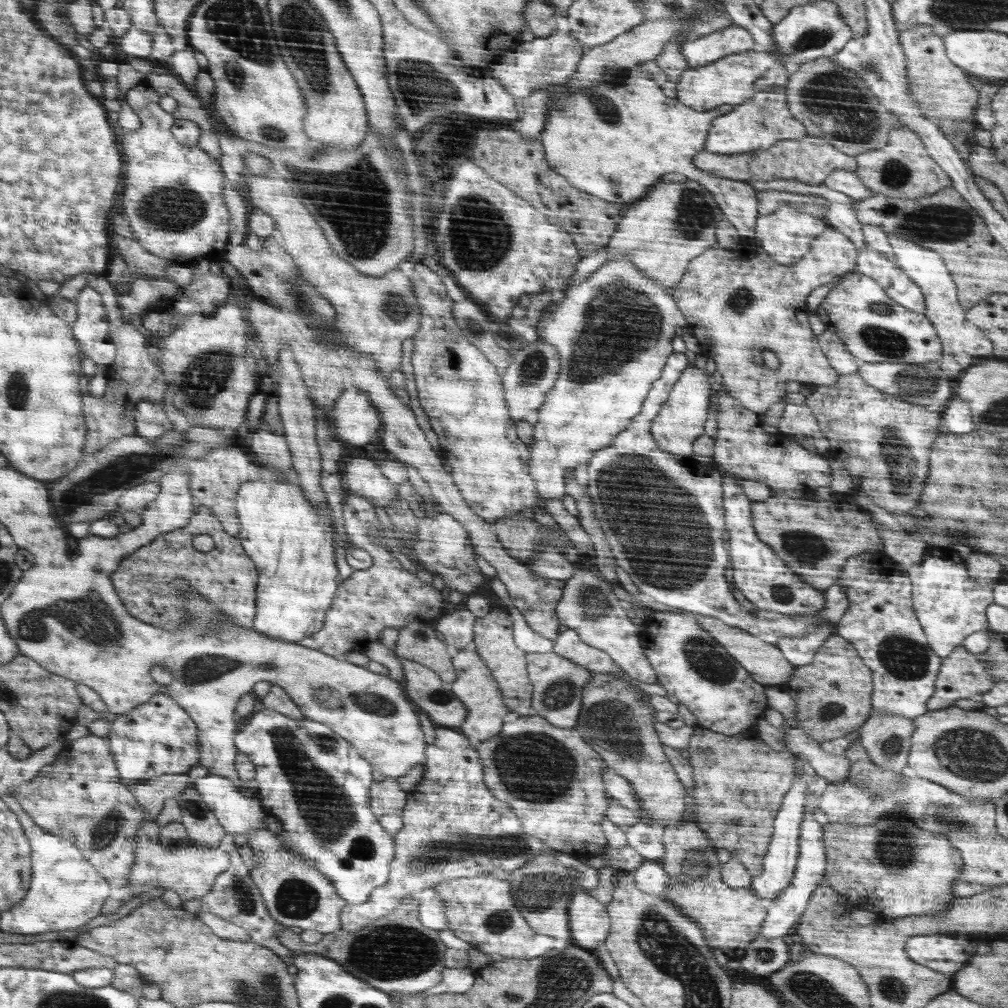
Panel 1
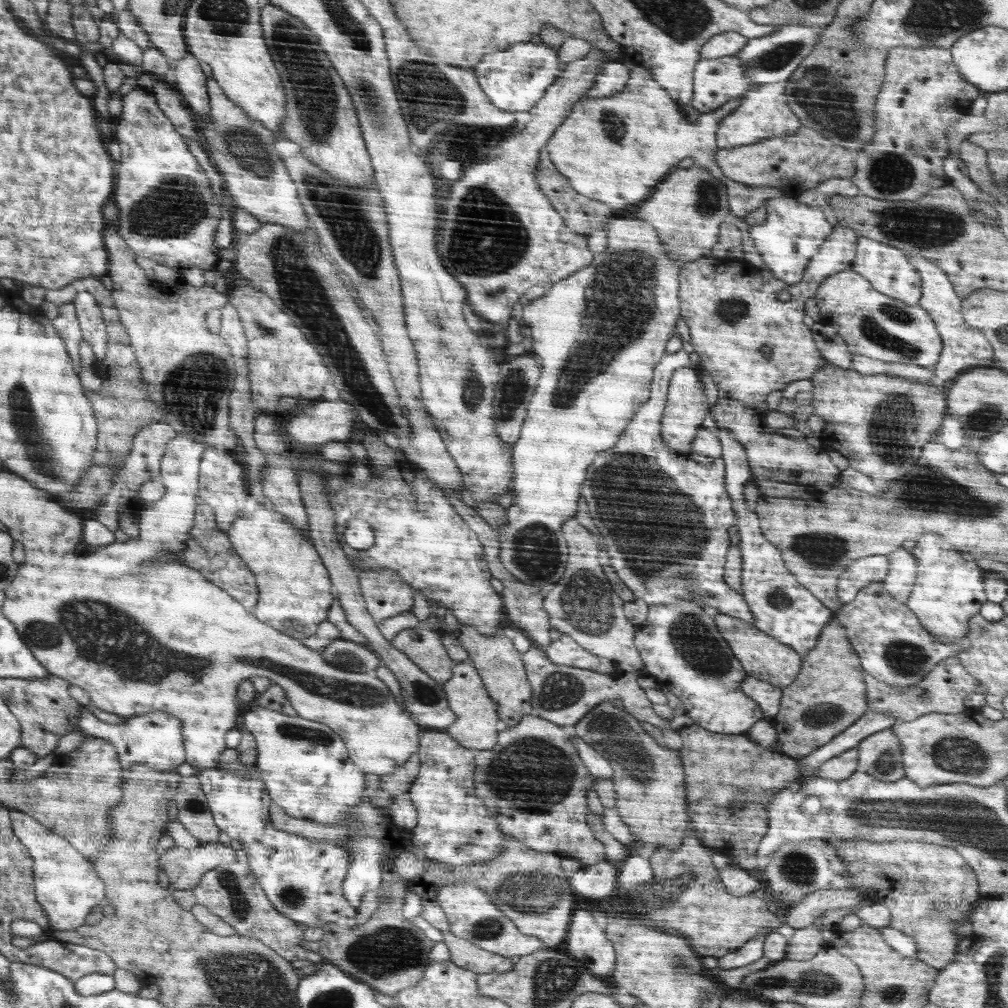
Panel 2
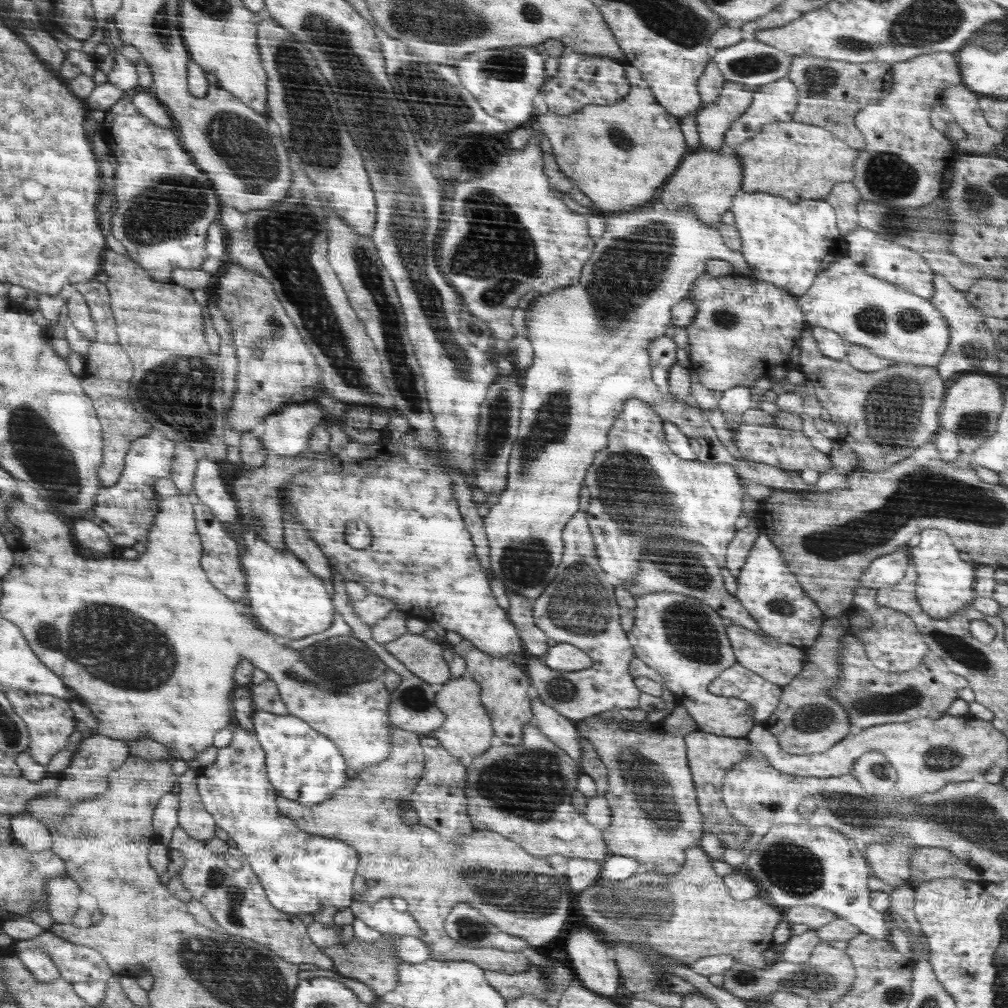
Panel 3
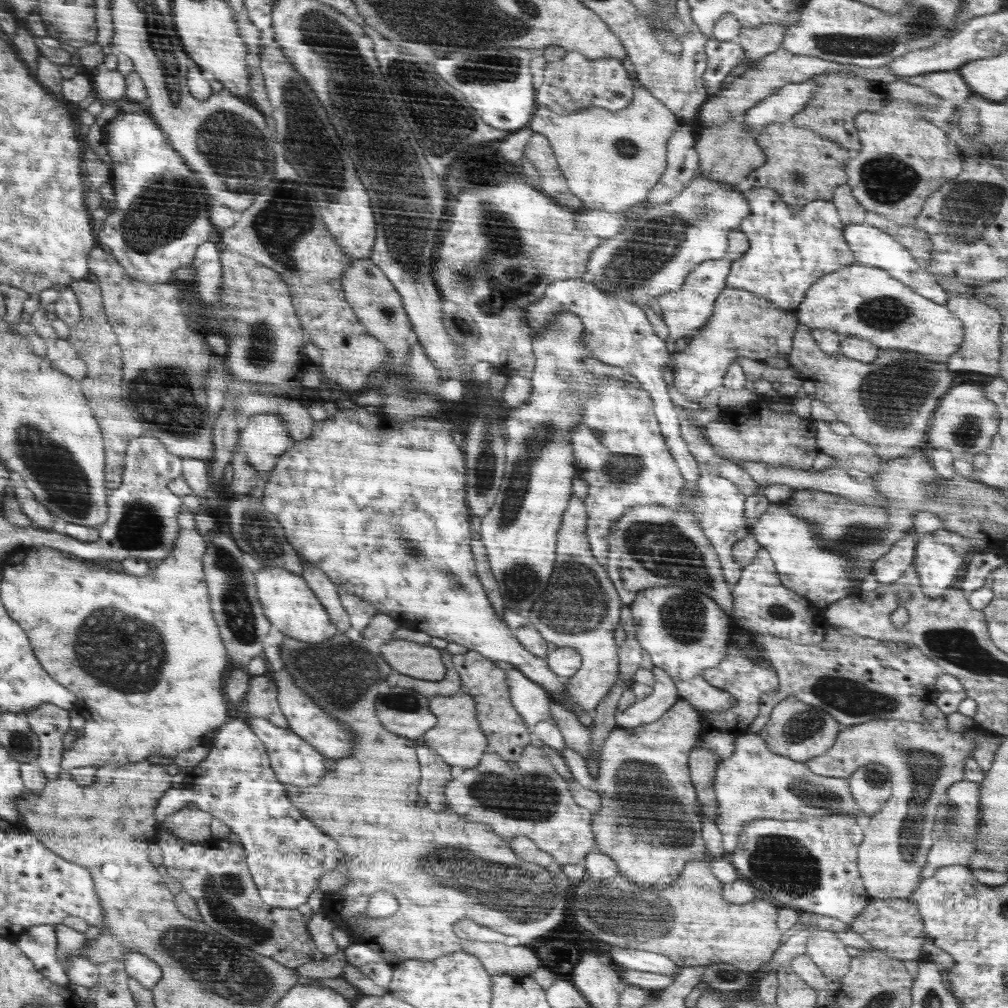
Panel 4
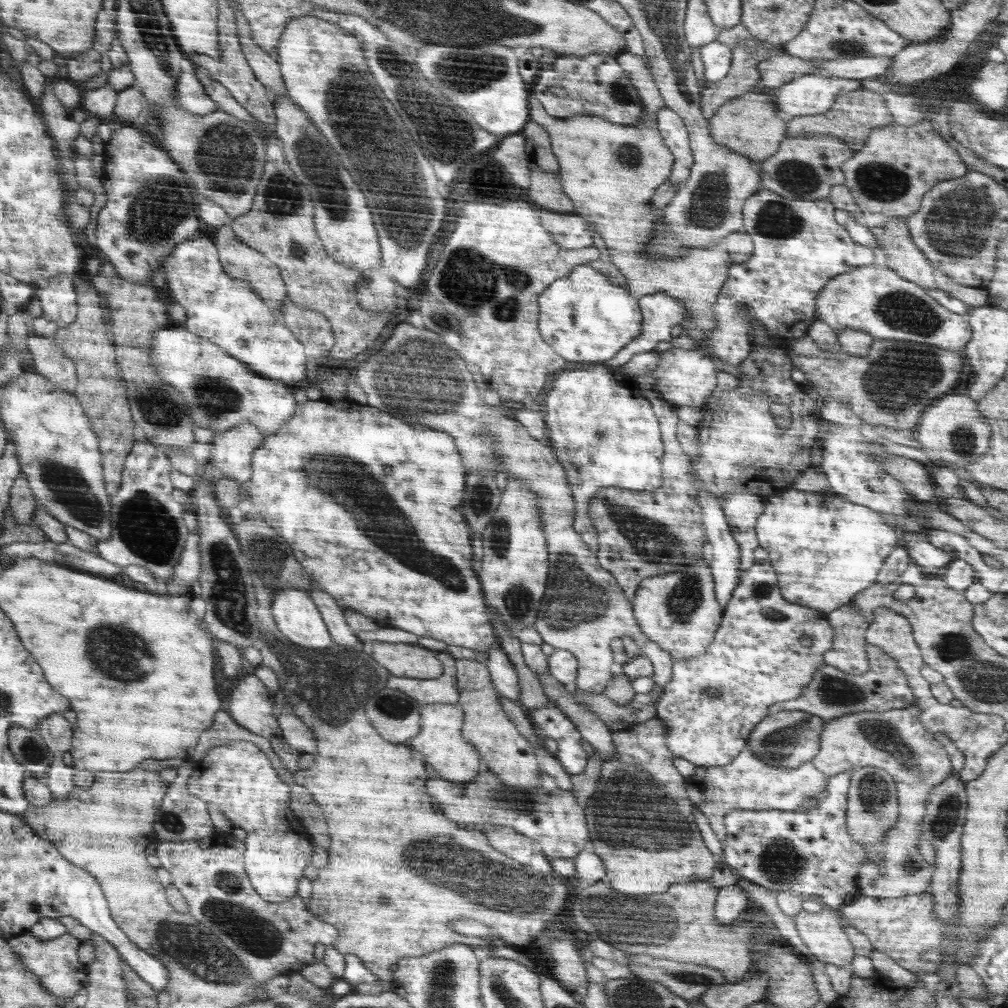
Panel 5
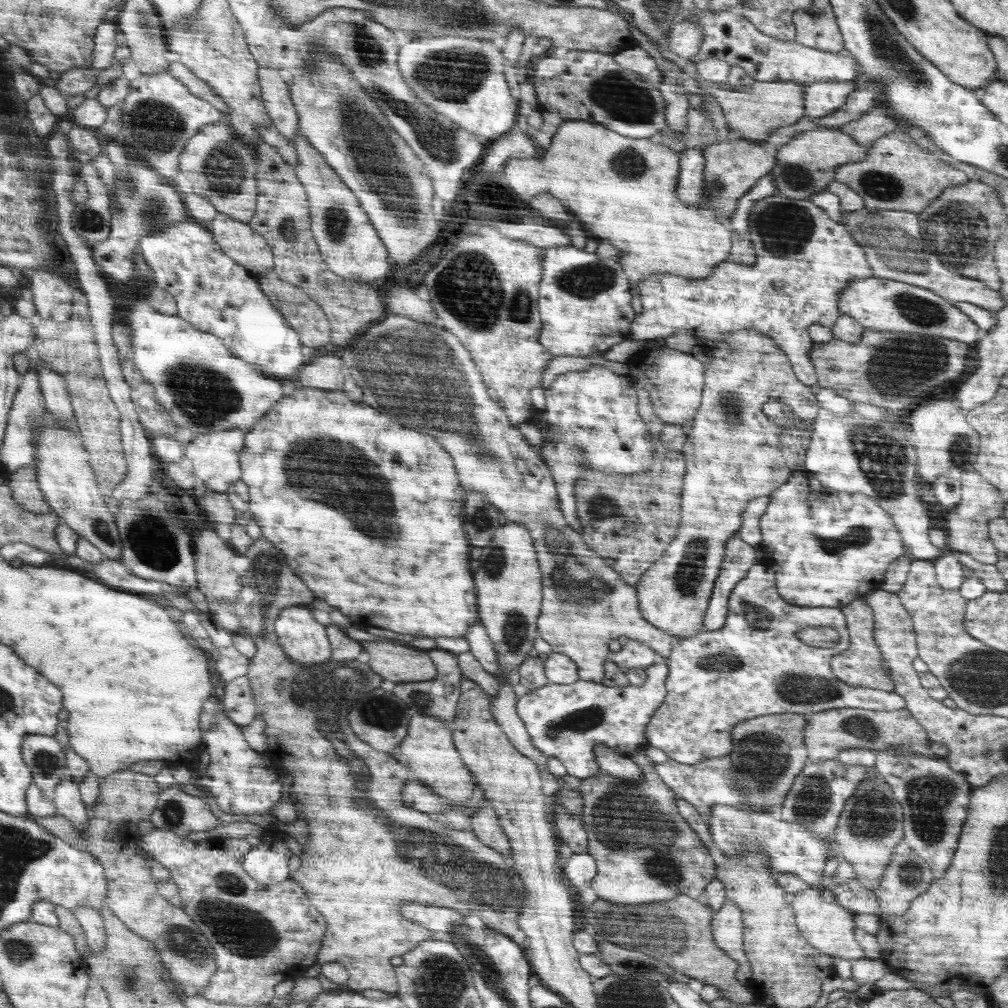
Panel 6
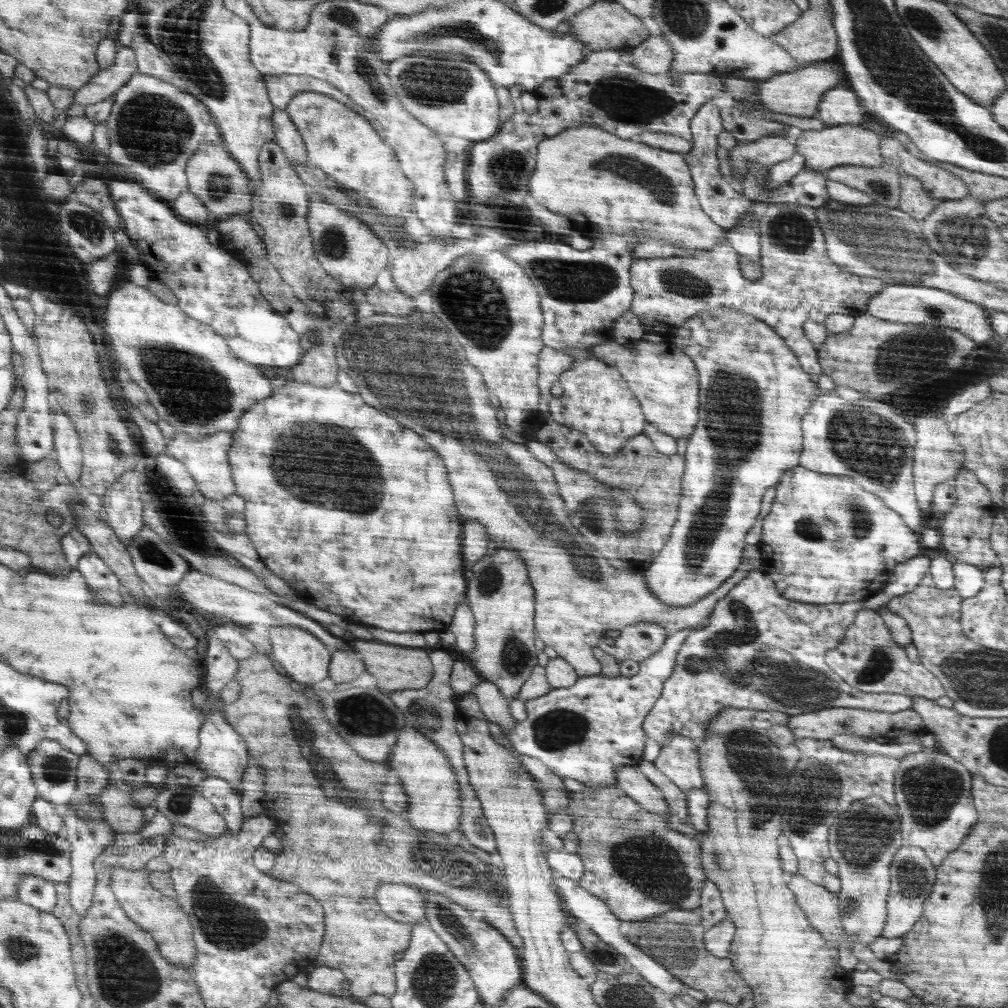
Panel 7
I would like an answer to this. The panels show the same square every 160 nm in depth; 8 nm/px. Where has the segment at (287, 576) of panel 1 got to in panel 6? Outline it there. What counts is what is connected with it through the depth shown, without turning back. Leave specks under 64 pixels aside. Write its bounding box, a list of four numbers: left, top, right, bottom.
[274,605,331,666]

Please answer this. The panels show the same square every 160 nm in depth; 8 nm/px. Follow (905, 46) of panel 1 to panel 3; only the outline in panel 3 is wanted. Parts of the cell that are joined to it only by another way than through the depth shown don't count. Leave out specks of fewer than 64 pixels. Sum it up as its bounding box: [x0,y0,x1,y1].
[853,52,963,209]

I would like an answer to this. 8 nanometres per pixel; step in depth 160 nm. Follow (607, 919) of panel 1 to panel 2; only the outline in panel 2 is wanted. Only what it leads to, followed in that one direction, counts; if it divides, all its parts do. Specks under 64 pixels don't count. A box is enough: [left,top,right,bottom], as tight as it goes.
[564,908,615,980]

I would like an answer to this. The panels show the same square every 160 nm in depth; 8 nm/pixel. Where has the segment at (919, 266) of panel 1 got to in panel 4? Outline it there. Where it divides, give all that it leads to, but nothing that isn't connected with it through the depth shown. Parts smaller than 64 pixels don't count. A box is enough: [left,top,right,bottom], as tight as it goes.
[945,295,1004,374]

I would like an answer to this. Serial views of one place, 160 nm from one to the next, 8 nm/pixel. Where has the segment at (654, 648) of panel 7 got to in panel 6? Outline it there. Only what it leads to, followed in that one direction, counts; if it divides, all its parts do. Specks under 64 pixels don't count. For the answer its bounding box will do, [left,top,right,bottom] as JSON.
[607,639,657,671]

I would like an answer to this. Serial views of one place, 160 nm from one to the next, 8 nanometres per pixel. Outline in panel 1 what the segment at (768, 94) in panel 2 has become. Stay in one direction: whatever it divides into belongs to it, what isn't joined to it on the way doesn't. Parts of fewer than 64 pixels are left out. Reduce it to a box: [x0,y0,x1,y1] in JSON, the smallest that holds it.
[705,86,807,154]

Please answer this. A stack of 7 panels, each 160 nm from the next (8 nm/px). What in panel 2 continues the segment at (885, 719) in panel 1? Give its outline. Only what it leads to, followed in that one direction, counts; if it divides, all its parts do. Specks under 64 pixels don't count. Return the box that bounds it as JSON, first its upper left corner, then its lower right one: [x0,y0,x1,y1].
[856,728,905,782]

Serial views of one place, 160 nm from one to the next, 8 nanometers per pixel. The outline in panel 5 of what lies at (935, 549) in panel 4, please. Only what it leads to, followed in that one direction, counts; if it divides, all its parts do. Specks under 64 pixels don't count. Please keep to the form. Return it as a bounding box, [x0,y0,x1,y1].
[898,530,955,575]

